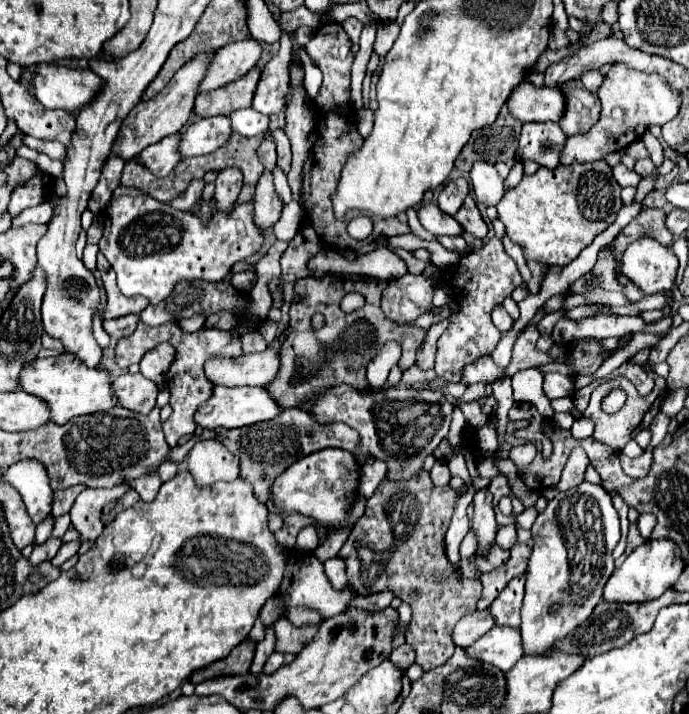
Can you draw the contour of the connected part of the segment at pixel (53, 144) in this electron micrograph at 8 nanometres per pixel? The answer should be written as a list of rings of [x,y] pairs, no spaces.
[[[24,135],[22,142],[29,148],[43,152],[52,159],[56,159],[61,162],[65,160],[66,148],[57,141],[39,140],[28,135]]]

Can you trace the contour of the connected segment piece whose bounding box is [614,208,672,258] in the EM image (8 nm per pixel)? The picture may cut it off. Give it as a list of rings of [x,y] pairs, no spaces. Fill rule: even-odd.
[[[642,208],[640,214],[614,240],[616,258],[620,258],[622,252],[624,252],[624,248],[632,240],[638,240],[638,236],[650,236],[650,238],[656,238],[660,244],[666,244],[668,246],[672,242],[672,232],[664,224],[666,216],[668,214],[664,210],[658,210],[658,208]]]

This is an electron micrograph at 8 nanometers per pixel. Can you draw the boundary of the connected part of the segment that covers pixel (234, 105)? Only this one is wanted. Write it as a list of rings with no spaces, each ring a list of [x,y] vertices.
[[[254,66],[244,78],[230,82],[214,92],[198,94],[194,112],[198,116],[218,116],[218,114],[228,116],[230,112],[234,112],[238,108],[250,108],[260,74],[262,74],[262,68]]]

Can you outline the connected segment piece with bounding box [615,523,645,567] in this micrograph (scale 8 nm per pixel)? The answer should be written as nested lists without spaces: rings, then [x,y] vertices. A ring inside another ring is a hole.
[[[636,523],[630,524],[627,536],[627,549],[624,554],[615,560],[615,565],[621,566],[628,555],[639,545],[645,542],[645,539],[639,533]]]

